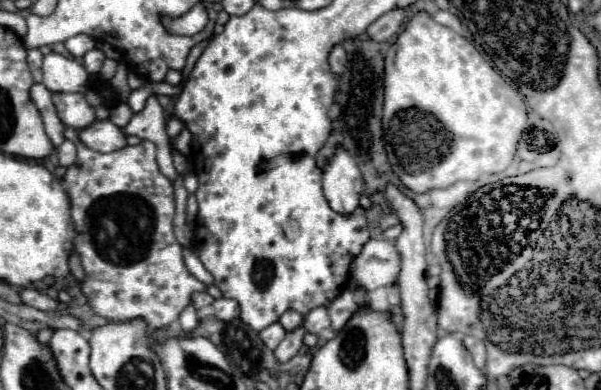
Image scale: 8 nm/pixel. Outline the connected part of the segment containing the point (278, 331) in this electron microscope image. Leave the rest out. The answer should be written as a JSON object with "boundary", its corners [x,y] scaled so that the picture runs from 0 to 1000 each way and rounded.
{"boundary":[[[454,828],[454,833],[441,838],[441,844],[431,854],[431,864],[434,864],[434,874],[438,874],[448,895],[458,895],[458,890],[471,874],[474,854],[478,854],[478,849],[474,849],[464,828]]]}

